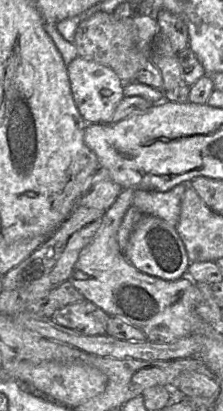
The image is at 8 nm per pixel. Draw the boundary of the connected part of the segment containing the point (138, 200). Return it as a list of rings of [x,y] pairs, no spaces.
[[[180,183],[167,192],[136,190],[131,205],[143,214],[156,216],[176,226],[180,217],[182,197],[188,185]]]

